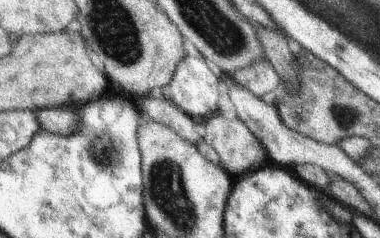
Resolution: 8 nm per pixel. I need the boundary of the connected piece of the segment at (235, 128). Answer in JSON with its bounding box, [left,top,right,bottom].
[202,114,268,176]

